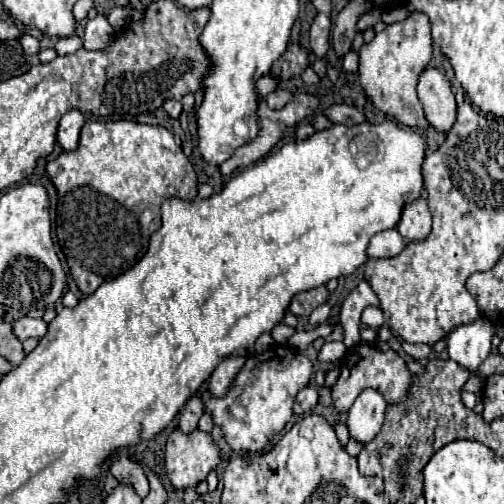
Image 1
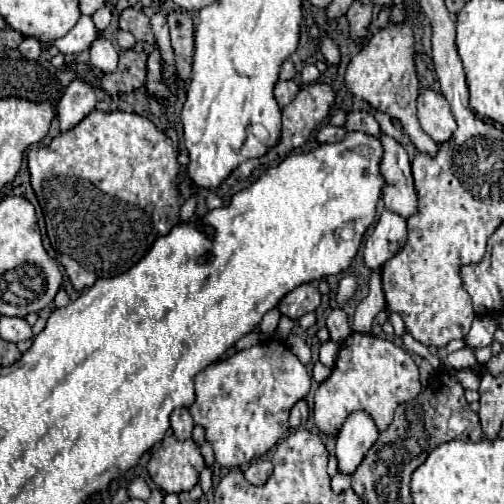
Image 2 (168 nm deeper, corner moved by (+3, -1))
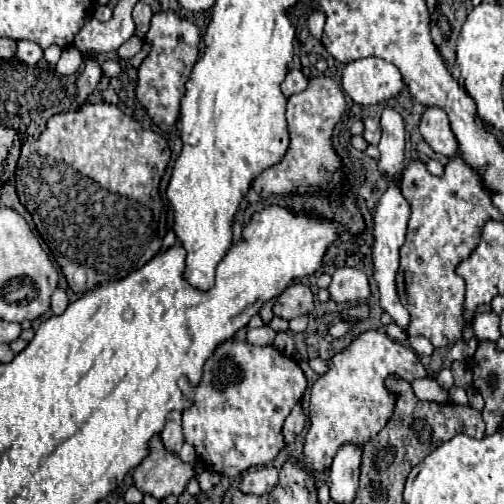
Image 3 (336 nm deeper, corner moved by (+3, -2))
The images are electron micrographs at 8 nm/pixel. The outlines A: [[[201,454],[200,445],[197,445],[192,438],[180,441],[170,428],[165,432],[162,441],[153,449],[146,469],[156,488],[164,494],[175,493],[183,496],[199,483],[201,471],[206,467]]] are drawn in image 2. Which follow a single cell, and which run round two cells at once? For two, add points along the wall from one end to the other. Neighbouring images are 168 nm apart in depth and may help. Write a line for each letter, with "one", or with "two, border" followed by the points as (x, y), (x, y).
A: one

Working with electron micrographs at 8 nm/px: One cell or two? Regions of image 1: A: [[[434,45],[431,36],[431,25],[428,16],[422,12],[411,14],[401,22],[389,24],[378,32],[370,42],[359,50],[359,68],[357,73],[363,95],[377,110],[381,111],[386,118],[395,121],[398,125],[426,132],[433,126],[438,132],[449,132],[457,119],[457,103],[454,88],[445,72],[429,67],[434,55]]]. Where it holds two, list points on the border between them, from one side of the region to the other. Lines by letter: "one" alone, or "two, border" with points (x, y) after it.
A: two, border (427, 65), (419, 76), (416, 94), (423, 109), (424, 117), (430, 125)

